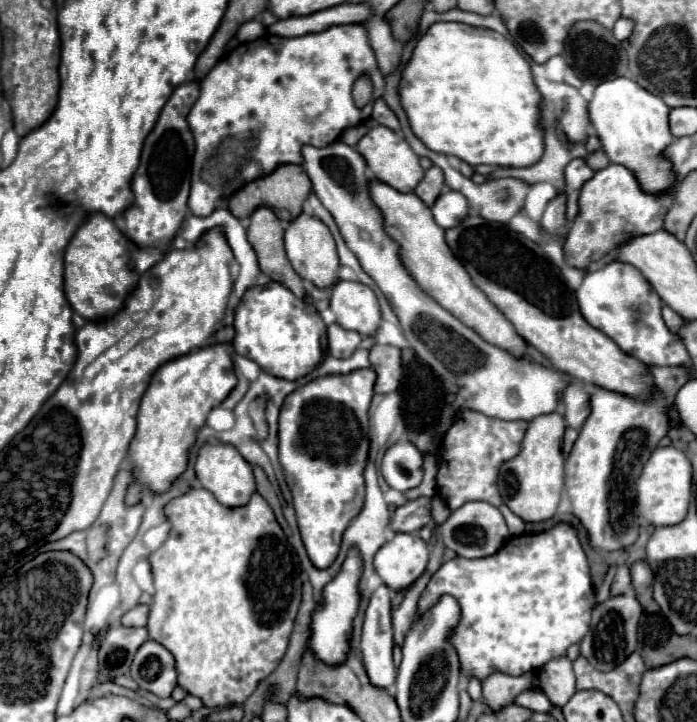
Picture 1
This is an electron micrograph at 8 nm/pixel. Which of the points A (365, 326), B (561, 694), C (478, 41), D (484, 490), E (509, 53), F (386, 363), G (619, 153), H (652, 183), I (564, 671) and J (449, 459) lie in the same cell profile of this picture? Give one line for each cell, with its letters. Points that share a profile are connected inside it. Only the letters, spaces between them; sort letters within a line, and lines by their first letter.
A
B I
C E
D J
F
G H

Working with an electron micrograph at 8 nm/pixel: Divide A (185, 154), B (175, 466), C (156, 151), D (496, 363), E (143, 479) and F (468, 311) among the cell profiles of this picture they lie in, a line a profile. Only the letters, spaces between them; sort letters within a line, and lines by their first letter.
A C
B E
D
F

